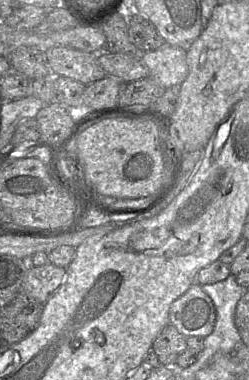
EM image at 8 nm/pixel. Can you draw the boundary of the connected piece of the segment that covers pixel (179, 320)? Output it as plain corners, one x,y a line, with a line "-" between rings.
198,283
192,284
169,310
169,322
185,337
207,337
212,333
215,321
214,303

